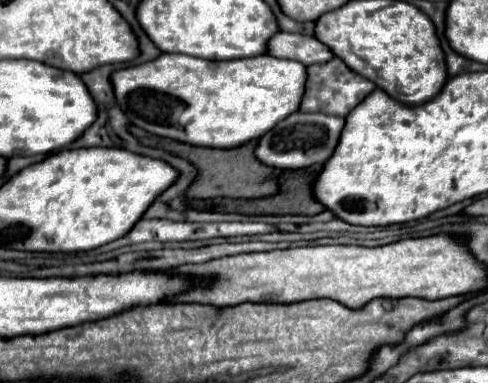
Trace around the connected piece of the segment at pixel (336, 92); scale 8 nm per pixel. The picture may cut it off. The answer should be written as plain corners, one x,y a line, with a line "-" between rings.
333,57
327,63
307,67
305,93
303,93
299,111
319,111
319,113
327,113
327,115
347,117
349,111
355,109
373,89
375,89
375,85
369,79
359,77
343,61
339,61
339,57

